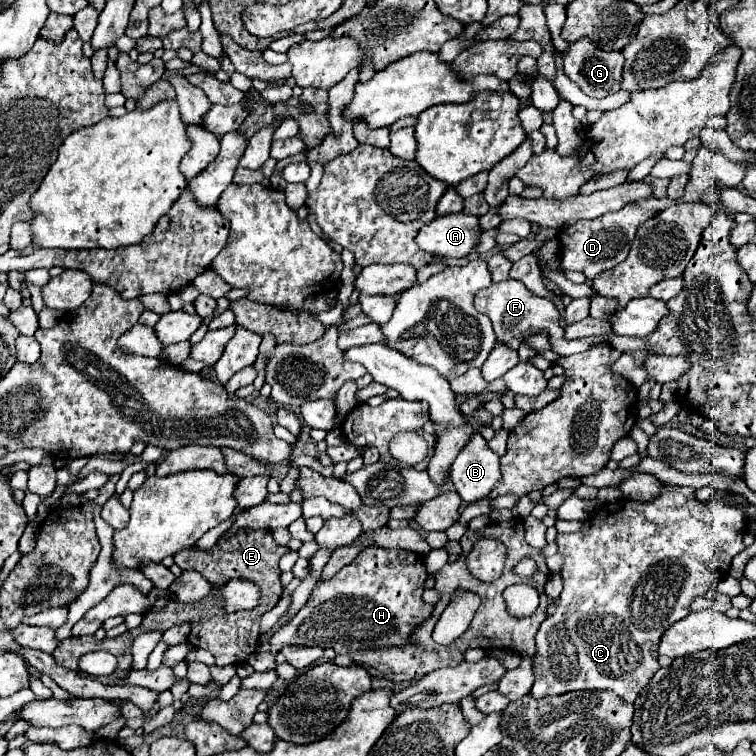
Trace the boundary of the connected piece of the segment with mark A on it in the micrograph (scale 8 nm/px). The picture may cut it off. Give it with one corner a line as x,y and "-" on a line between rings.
460,212
454,216
438,216
434,222
426,224
416,236
416,242
422,250
444,258
466,258
476,252
480,234
478,216

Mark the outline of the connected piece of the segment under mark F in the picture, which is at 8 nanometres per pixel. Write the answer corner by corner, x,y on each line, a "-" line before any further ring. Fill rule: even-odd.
504,280
504,282
496,282
488,288
482,288
480,292
476,292
474,296
474,306
478,312
486,314
492,324
494,324
494,332
496,332
496,338
500,342
508,342
510,338
514,336
520,336
522,332
530,330
530,328
546,328
552,336
552,346
556,352
560,352
560,340
562,340
562,328
560,328
560,314
558,314
558,308
552,300
548,298
540,298
540,296
534,296
522,282
518,280

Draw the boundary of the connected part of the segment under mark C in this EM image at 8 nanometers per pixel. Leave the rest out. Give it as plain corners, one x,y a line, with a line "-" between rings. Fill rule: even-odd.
664,486
664,492
660,492
660,496
656,496
656,500
652,502
632,502
632,500
616,500
612,504
604,504
600,506
600,510
590,518
584,520
582,528
574,534
558,534
556,544
558,544
558,554
564,556
564,564
562,564
562,584
564,590
560,594
558,606
554,610
554,614
550,614
542,624
540,630
536,634
536,646
538,652
534,656
534,686
530,690
530,694
534,698
544,698
544,696
556,696
556,694
564,694
564,692
572,692
572,690
612,690
616,692
624,702
634,702
638,692
648,684
648,680
652,678
652,674
660,668
658,666
658,644
662,634
678,620
682,620
684,616
690,614
690,604
696,596
702,596
704,592
712,590
718,580
728,572
730,562
736,554
740,554
744,550
744,528
746,528
746,514
742,508
724,502
724,500
708,500
708,502
698,502
694,498
694,488
680,488
680,486
-
570,640
576,648
576,652
570,652

